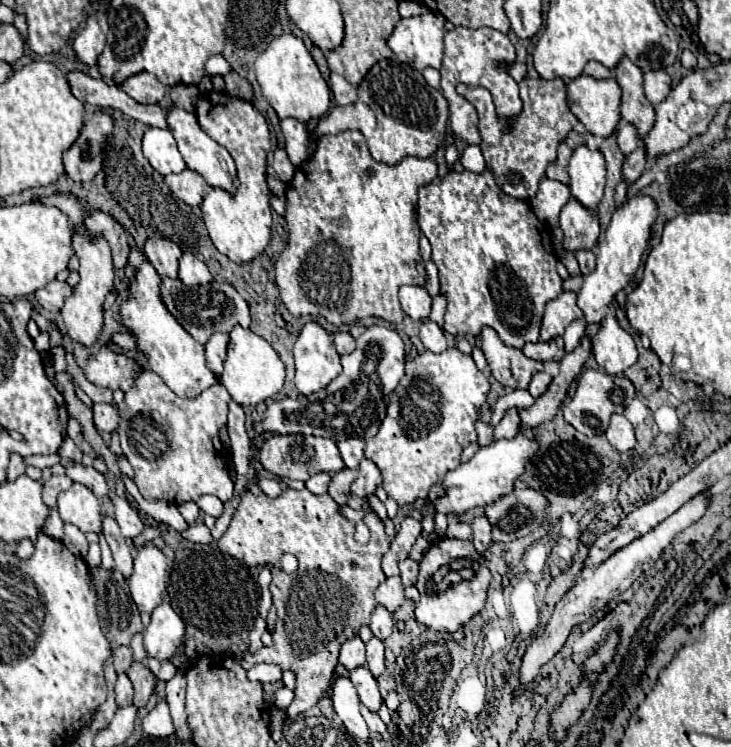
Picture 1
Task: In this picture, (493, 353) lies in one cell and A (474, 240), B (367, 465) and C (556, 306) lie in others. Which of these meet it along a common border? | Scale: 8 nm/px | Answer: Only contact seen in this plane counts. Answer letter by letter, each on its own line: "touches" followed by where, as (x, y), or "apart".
A: touches (499, 336)
B: apart
C: apart

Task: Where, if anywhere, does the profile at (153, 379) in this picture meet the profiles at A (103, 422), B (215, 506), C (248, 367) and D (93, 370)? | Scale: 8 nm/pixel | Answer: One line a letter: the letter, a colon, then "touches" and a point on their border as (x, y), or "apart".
A: touches (118, 419)
B: touches (210, 494)
C: touches (226, 390)
D: touches (135, 381)

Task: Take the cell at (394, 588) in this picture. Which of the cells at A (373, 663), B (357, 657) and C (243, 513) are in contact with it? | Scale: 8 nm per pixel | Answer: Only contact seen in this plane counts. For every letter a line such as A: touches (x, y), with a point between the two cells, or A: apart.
A: apart
B: apart
C: touches (377, 587)

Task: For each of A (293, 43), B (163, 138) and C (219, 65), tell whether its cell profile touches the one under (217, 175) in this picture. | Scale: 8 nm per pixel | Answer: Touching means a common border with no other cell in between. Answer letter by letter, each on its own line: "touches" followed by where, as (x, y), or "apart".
A: apart
B: touches (177, 147)
C: apart

